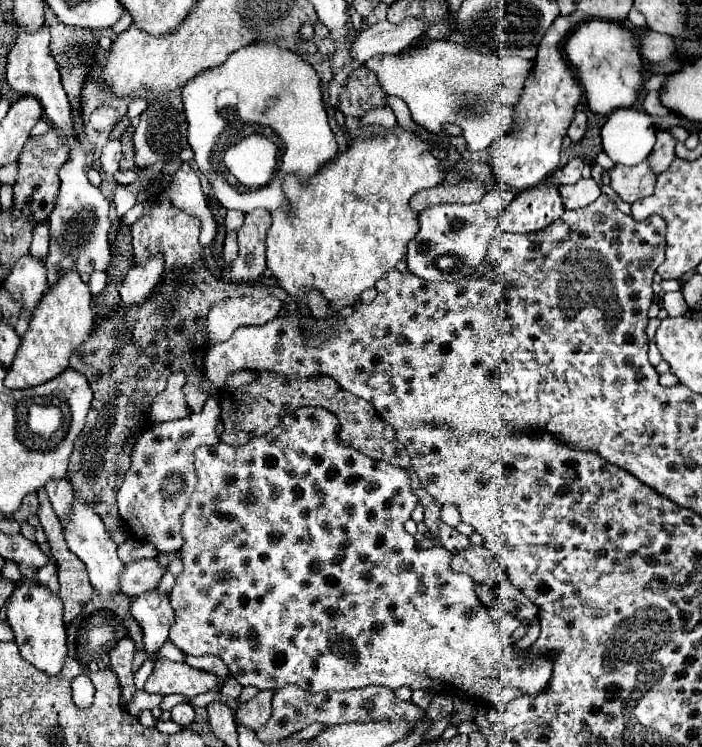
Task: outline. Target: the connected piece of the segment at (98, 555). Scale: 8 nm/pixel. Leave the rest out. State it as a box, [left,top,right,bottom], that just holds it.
[64,499,124,597]

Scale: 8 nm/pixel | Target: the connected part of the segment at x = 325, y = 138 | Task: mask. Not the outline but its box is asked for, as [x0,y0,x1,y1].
[182,43,338,213]

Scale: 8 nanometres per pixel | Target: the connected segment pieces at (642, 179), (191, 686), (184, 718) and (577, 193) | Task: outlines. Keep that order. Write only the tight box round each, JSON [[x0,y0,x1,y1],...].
[[610,161,656,203],[144,659,218,697],[172,703,194,727],[558,179,602,211]]

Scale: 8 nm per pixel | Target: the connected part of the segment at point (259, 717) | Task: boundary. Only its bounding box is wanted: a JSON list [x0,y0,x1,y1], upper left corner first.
[236,691,274,731]

